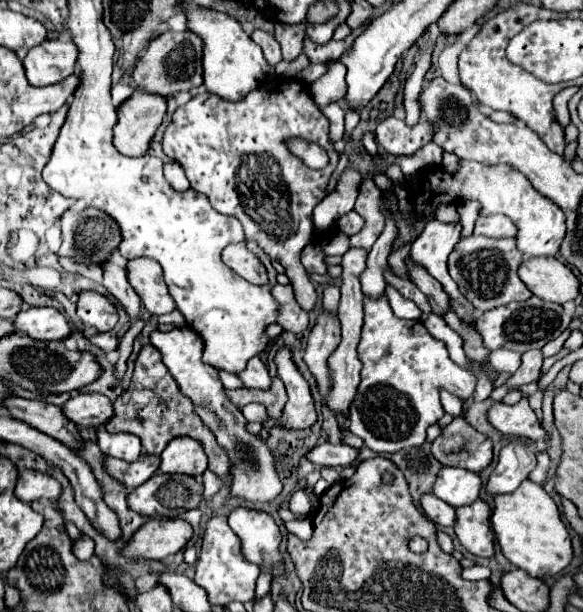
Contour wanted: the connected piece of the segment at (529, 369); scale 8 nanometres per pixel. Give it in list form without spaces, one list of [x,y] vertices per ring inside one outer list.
[[[527,350],[523,354],[523,362],[519,366],[519,370],[507,380],[507,386],[517,388],[519,384],[527,384],[539,378],[539,370],[543,364],[543,352],[541,350]]]

